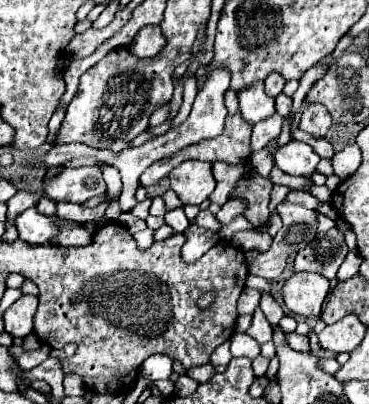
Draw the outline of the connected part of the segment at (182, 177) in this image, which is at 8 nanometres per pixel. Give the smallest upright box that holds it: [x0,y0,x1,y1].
[168,161,216,205]

